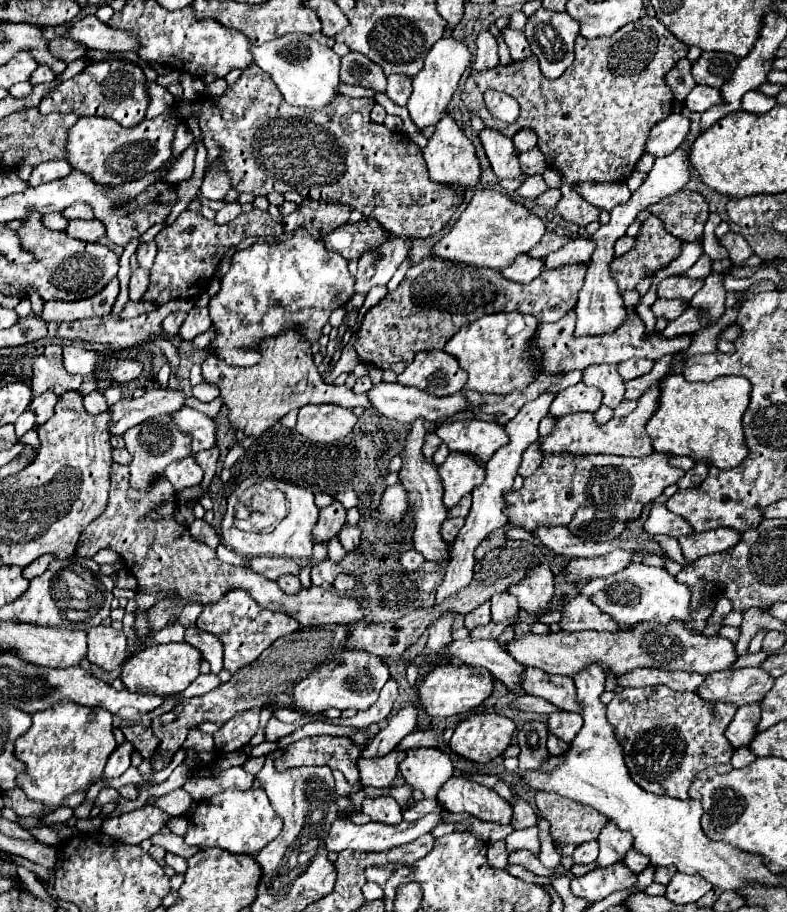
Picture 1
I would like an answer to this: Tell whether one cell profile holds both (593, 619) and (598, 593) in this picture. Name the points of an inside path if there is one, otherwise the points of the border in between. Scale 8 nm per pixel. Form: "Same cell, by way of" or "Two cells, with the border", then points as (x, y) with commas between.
Two cells, with the border (577, 595), (587, 596), (590, 599), (590, 602), (597, 606), (597, 609), (604, 611), (604, 614), (608, 614), (609, 617), (612, 617), (622, 628)

